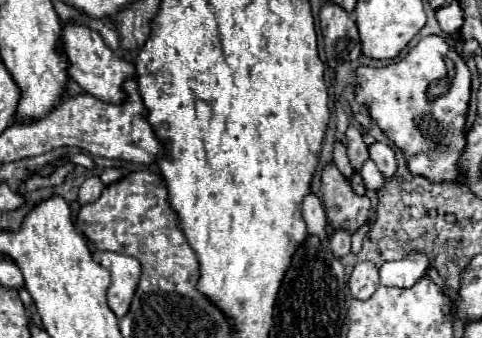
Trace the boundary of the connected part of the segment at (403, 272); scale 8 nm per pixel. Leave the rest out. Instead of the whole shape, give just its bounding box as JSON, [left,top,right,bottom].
[379,253,431,289]

